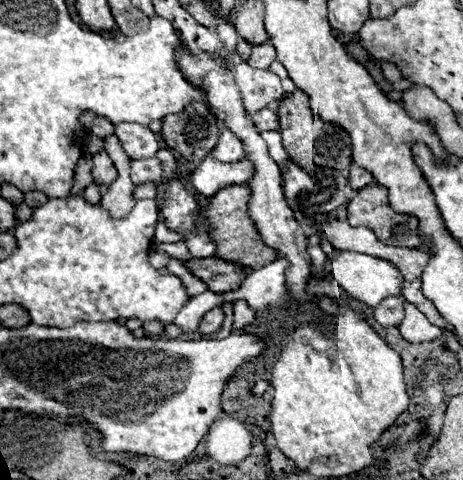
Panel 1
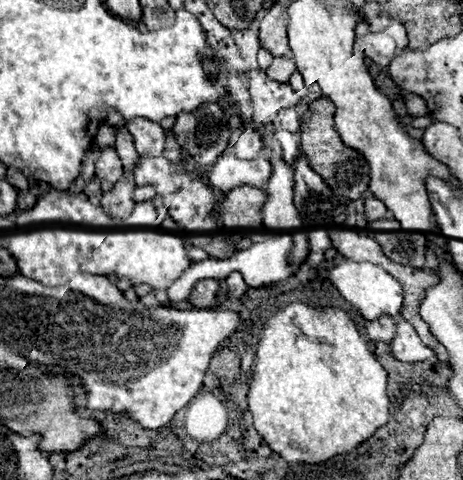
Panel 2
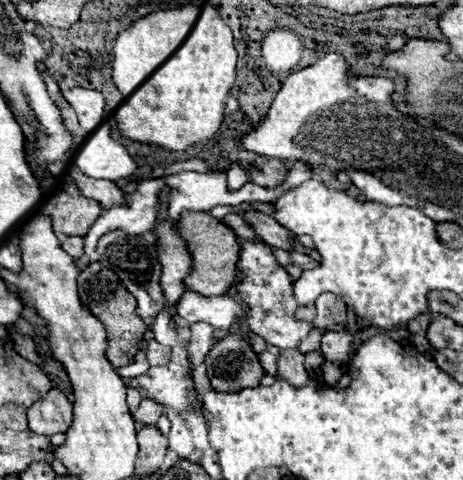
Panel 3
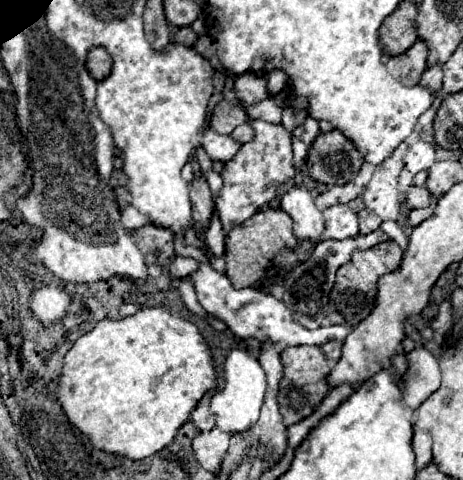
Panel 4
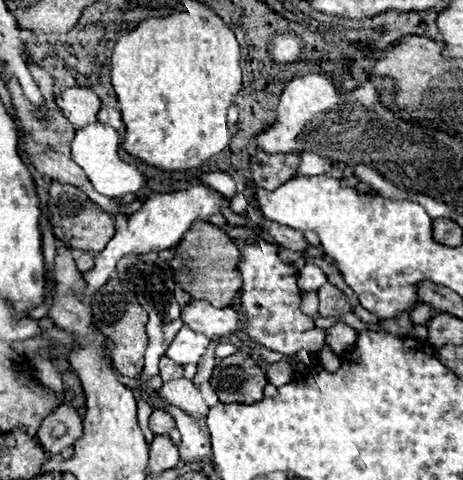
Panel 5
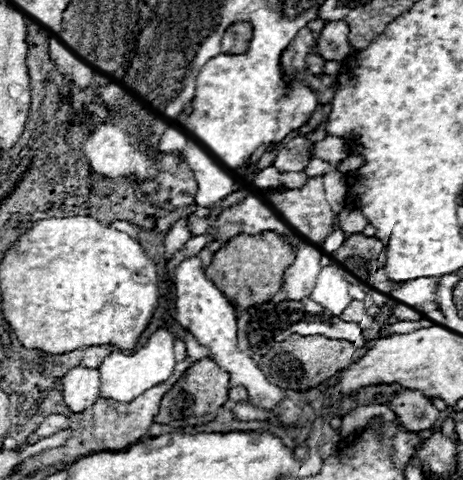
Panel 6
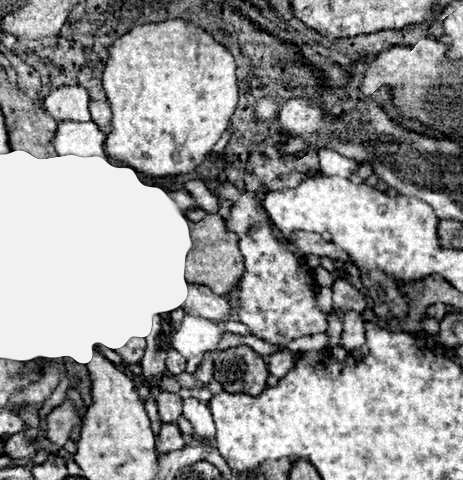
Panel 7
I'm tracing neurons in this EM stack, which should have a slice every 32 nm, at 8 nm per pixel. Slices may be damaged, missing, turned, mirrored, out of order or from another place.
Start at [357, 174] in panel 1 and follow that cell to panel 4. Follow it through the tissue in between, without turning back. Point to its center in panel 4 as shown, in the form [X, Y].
[331, 348]

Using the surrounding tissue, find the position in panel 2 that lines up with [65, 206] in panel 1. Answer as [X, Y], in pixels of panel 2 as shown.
[67, 198]

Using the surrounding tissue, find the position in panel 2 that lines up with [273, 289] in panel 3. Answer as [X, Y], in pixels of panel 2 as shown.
[186, 204]

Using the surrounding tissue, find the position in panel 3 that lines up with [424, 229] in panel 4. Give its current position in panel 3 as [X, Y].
[120, 396]

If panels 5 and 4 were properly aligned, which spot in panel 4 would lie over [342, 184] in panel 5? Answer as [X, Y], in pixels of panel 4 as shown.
[125, 178]

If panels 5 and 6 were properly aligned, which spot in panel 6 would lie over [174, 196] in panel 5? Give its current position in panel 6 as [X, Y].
[180, 294]

